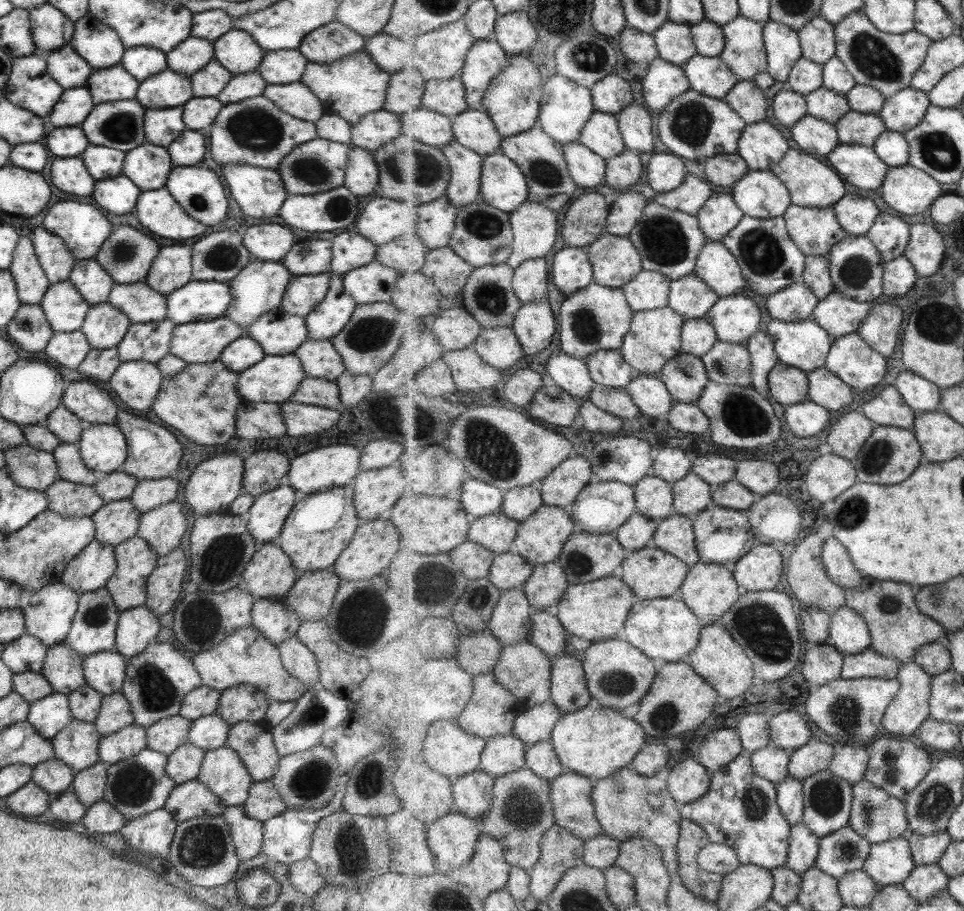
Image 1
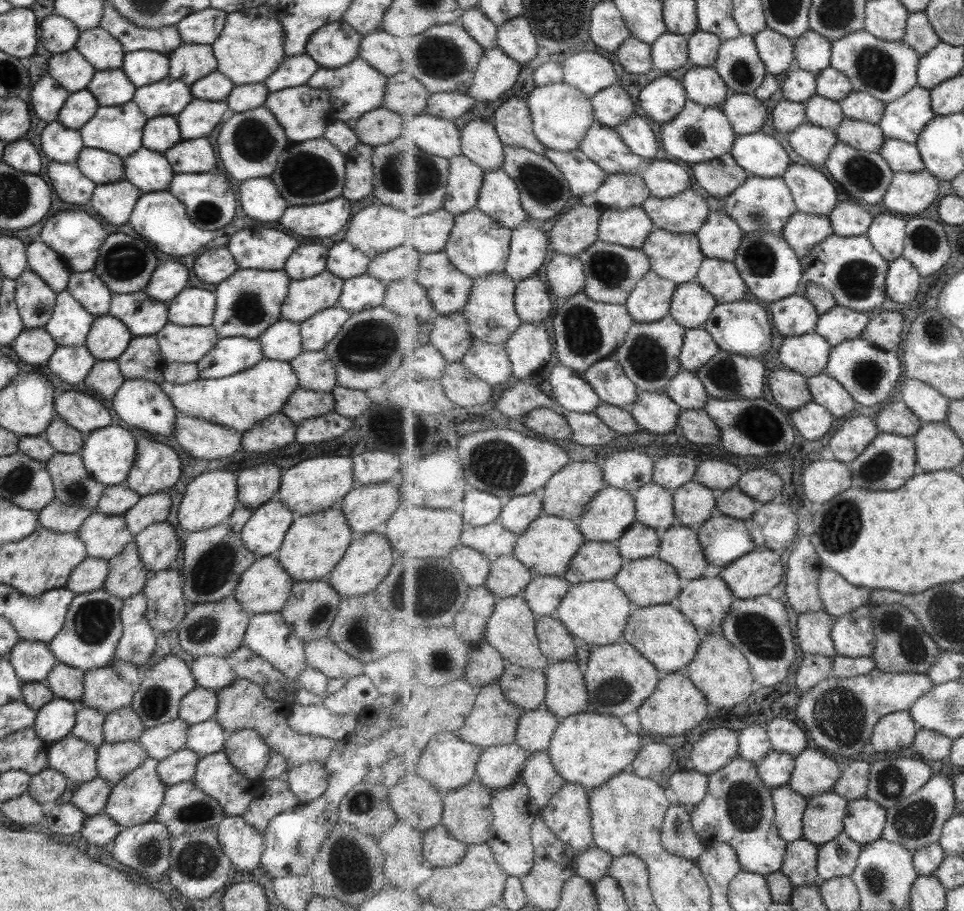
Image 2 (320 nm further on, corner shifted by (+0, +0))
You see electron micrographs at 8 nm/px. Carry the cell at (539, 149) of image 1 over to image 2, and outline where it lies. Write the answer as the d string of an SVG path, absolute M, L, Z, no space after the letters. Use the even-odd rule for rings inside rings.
M506 145L506 161L502 169L518 183L519 190L522 191L523 208L528 212L529 218L536 223L542 224L543 221L565 212L563 208L568 206L569 200L575 200L566 175L546 155L537 154L525 147Z

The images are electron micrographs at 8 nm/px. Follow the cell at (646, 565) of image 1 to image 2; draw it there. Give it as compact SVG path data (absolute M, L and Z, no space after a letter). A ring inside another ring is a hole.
M657 556L625 560L616 574L618 583L637 607L670 604L682 592L678 570Z

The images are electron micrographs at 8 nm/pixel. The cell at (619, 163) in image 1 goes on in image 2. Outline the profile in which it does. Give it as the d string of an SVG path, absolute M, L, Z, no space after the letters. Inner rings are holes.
M620 173L608 177L593 201L605 209L629 210L643 206L651 195L642 175Z

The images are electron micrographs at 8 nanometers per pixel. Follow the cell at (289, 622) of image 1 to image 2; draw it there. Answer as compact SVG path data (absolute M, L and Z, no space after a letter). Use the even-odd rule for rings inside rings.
M278 612L253 614L248 619L248 625L242 638L242 644L253 654L259 655L268 662L275 670L278 670L285 678L295 680L304 668L306 668L304 645L305 642L297 638L292 630L286 625Z

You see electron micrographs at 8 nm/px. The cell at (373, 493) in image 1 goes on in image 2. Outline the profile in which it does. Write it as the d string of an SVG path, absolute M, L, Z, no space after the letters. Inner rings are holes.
M396 480L391 481L391 484L387 482L381 482L381 484L356 484L353 488L342 498L339 509L346 520L347 526L350 528L352 537L358 537L367 534L377 528L380 530L383 527L384 522L395 512L395 509L400 505L400 496L398 493L398 487Z

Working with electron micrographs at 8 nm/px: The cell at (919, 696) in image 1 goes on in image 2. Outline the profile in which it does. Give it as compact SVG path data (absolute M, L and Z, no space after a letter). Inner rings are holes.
M909 710L894 712L883 717L882 720L878 722L871 744L874 746L876 752L881 755L886 752L899 751L902 747L910 747L914 744L920 729L921 726L918 722L915 722L913 714L911 714Z

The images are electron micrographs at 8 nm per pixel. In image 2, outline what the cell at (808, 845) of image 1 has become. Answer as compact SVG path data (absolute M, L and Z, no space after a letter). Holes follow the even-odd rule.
M802 837L788 844L783 872L795 886L815 885L821 883L818 874L819 846Z

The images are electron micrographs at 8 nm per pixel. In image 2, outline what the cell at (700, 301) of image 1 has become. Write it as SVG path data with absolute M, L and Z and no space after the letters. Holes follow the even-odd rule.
M695 280L678 285L670 314L681 326L695 329L706 325L717 305L715 296Z

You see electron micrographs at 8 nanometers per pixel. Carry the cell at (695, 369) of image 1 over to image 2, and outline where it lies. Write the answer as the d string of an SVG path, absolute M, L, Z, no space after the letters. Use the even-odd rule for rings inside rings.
M684 368L675 378L671 379L665 392L671 399L675 400L675 403L686 410L705 409L711 398L702 379Z

